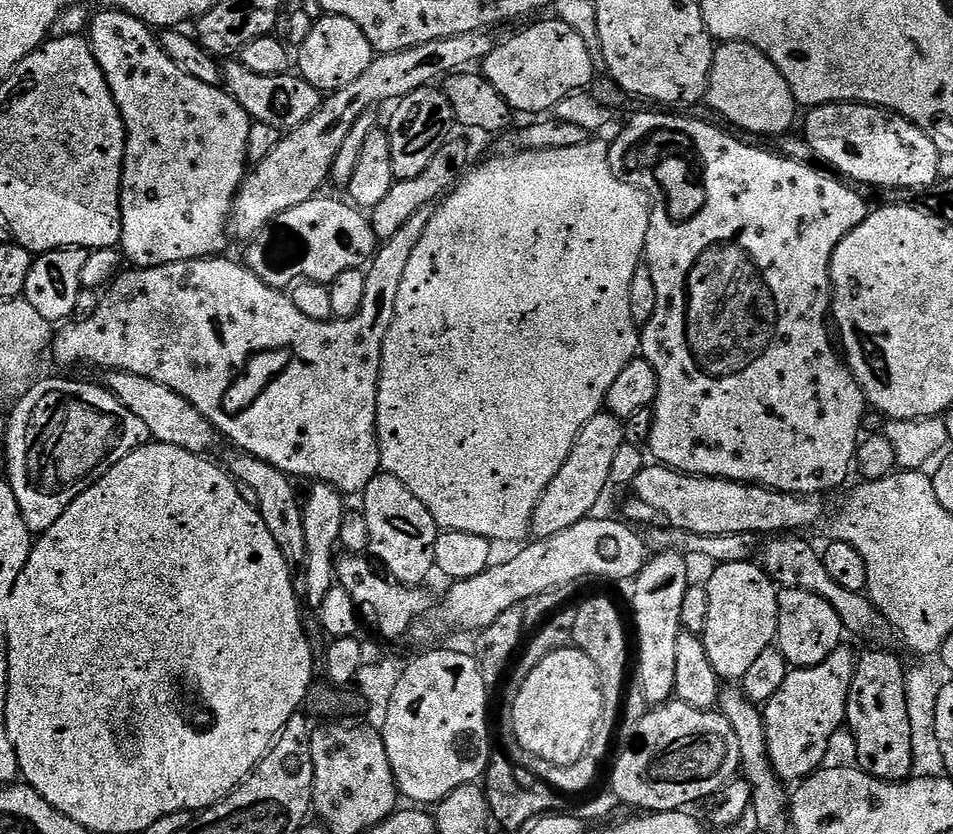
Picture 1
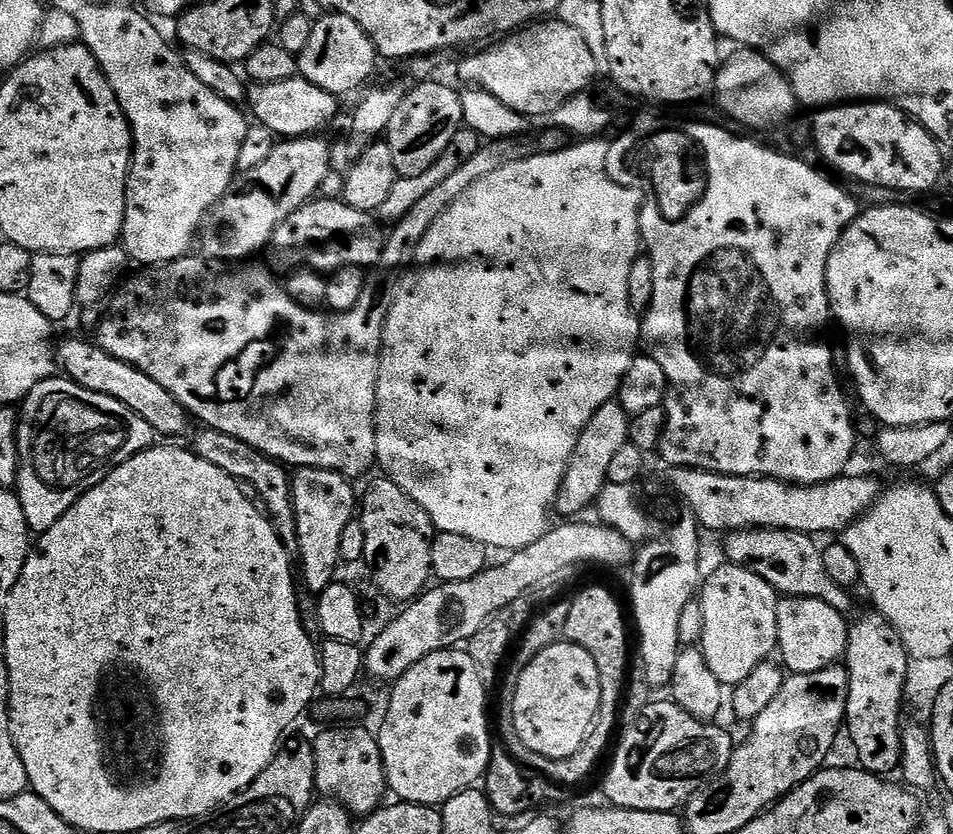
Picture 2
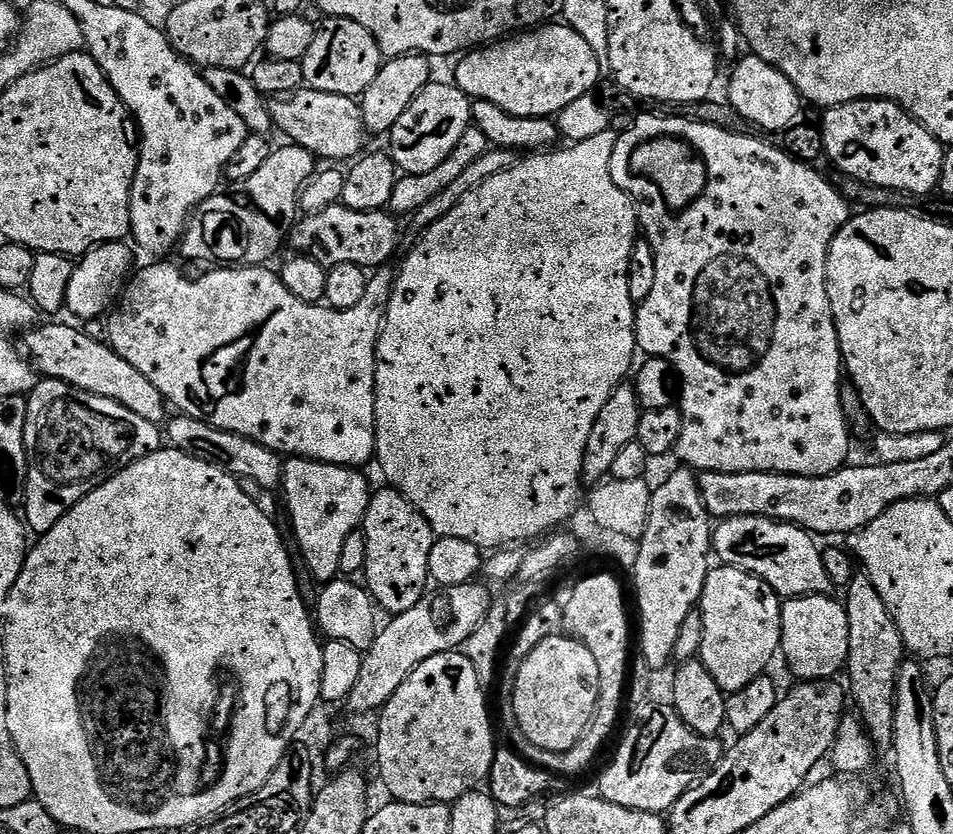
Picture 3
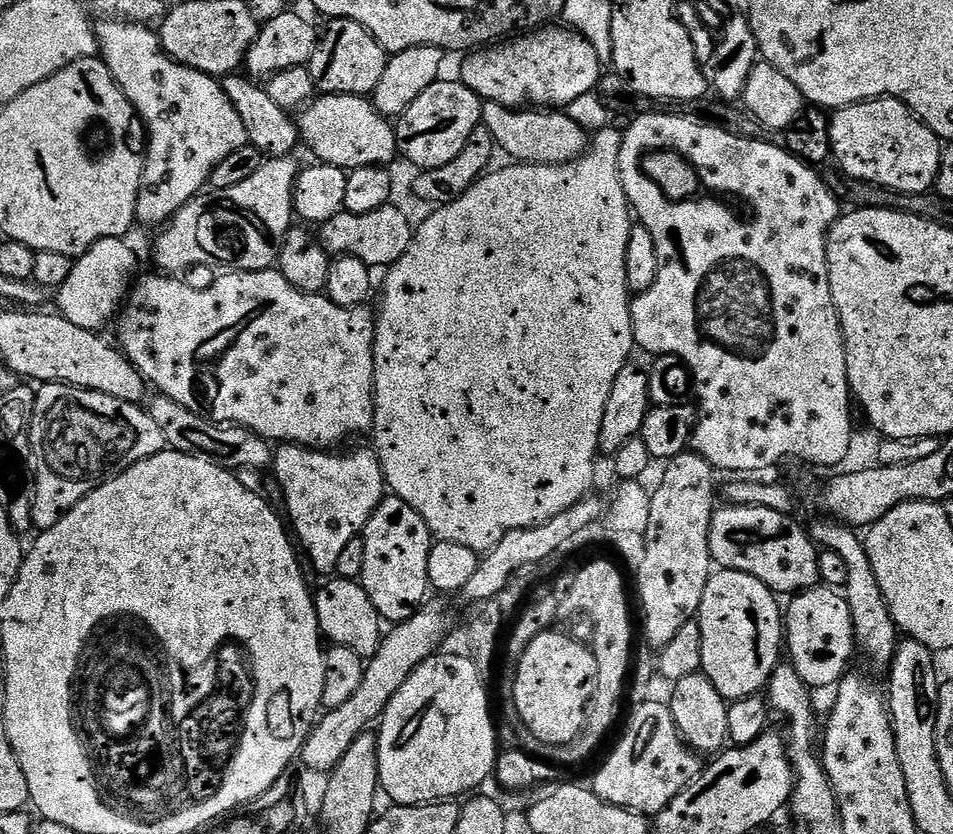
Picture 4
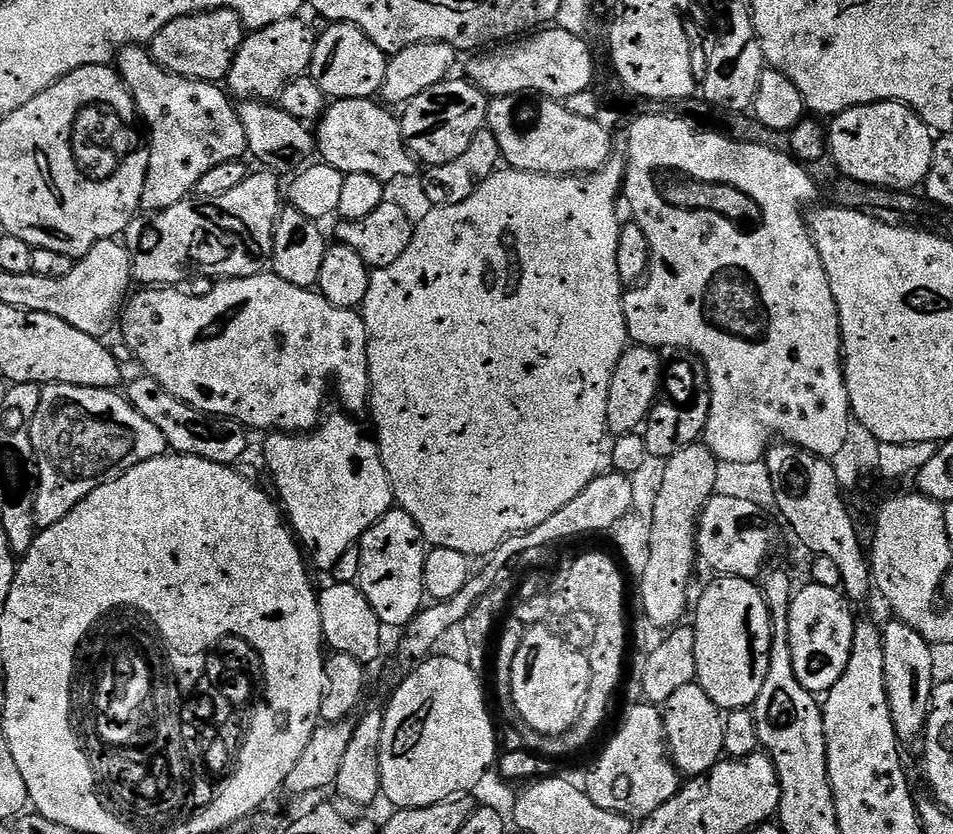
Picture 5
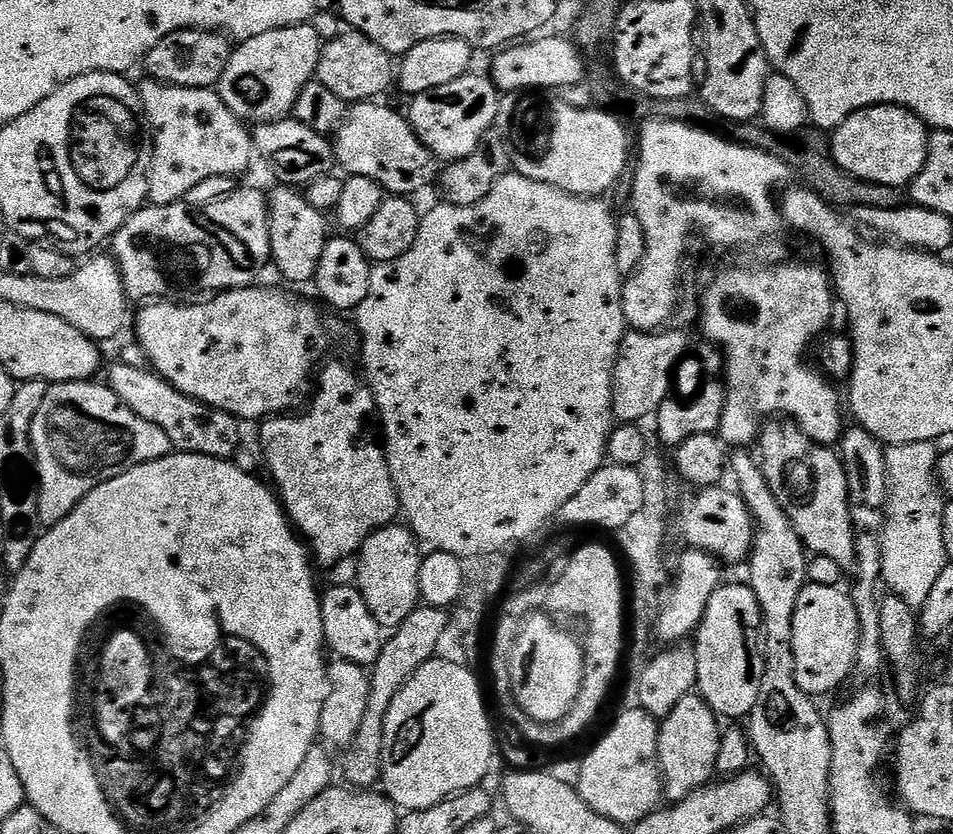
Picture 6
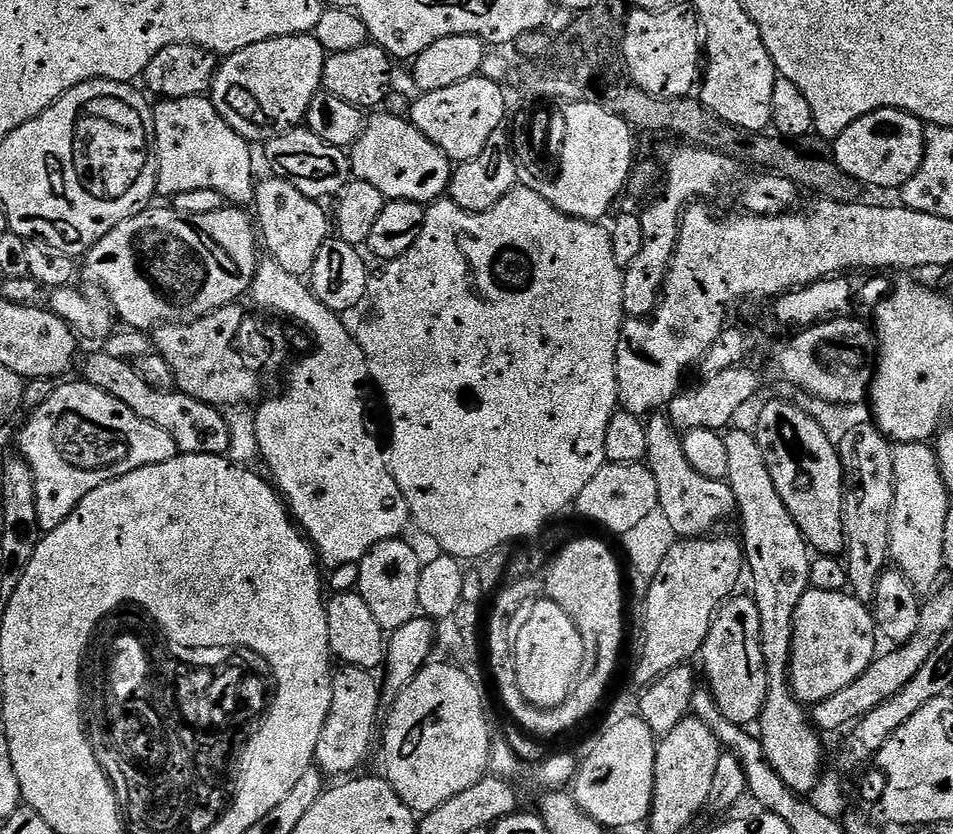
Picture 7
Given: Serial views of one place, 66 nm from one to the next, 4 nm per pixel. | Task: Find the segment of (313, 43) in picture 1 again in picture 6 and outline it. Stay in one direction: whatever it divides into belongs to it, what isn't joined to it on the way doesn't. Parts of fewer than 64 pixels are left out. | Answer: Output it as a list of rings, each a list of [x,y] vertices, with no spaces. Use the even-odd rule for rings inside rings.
[[[348,30],[345,33],[345,36],[336,36],[321,47],[315,79],[346,102],[372,102],[383,97],[380,95],[394,84],[393,57],[361,32]]]

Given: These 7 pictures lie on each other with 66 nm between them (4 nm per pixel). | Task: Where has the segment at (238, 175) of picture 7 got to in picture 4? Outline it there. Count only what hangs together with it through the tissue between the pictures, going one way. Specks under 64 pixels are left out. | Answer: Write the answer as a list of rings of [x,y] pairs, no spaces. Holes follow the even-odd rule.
[[[111,18],[95,25],[98,52],[128,101],[136,107],[136,114],[144,121],[148,151],[144,158],[144,173],[138,190],[136,219],[142,225],[163,226],[186,202],[205,191],[211,181],[214,166],[222,158],[230,158],[234,150],[248,143],[248,131],[238,118],[238,110],[226,98],[223,83],[215,76],[194,70],[170,59],[160,44],[159,35],[148,24],[137,24],[127,18]]]

